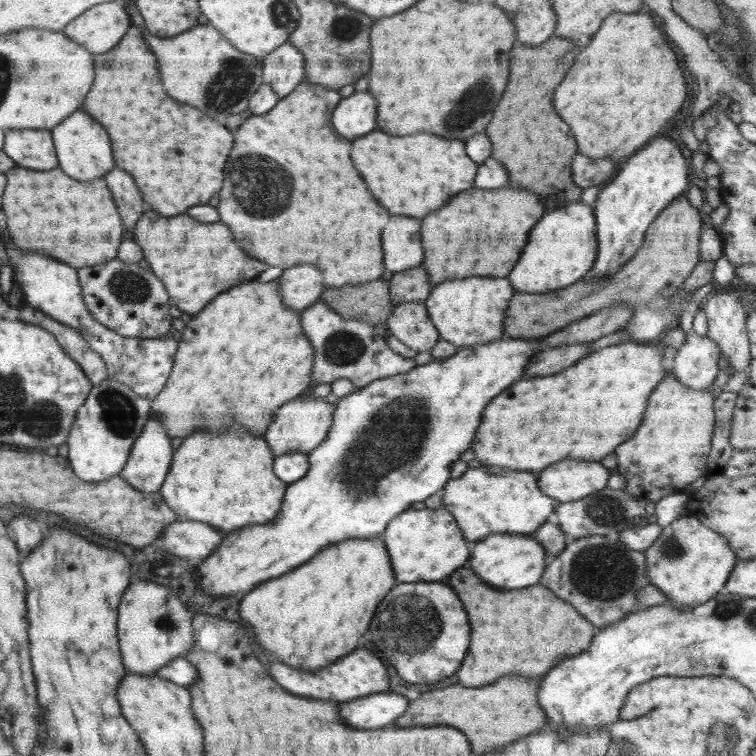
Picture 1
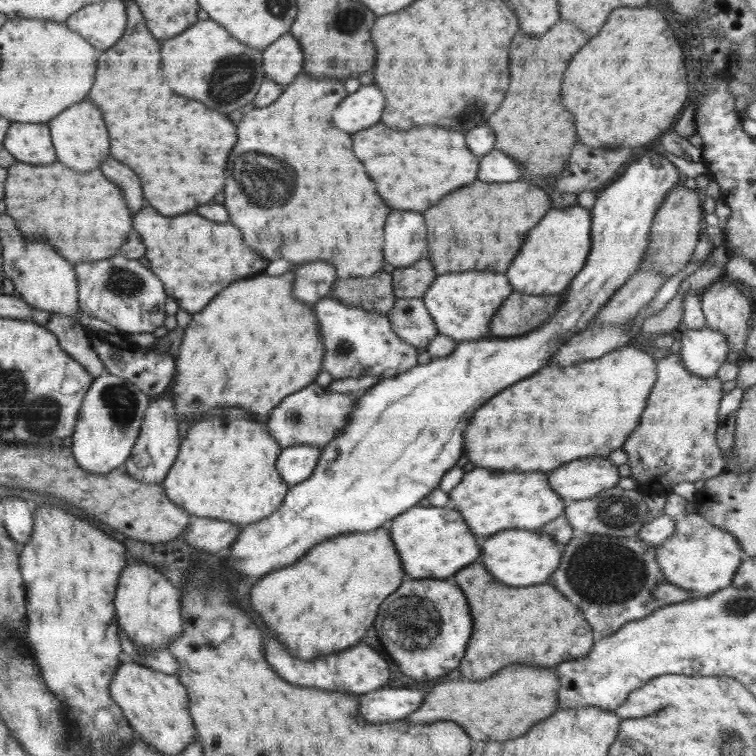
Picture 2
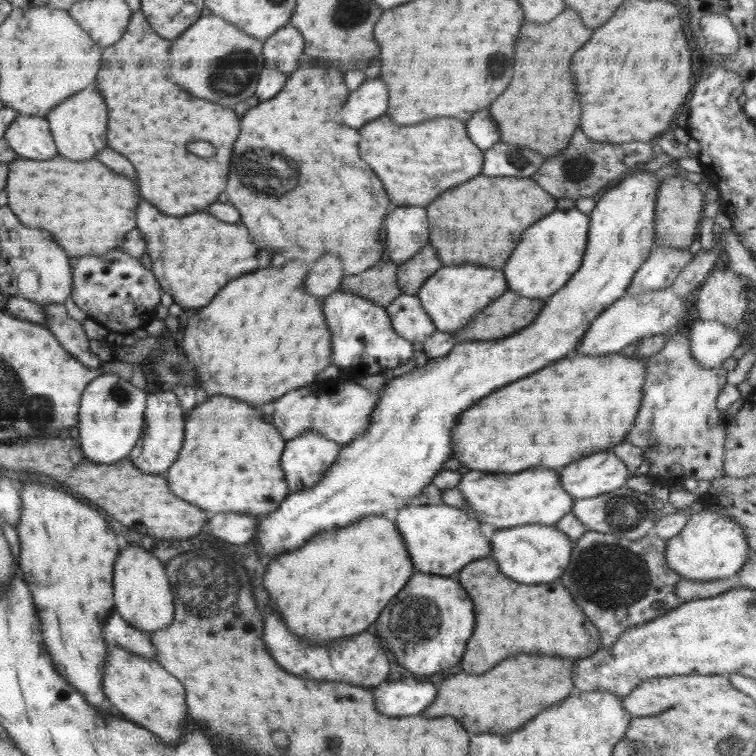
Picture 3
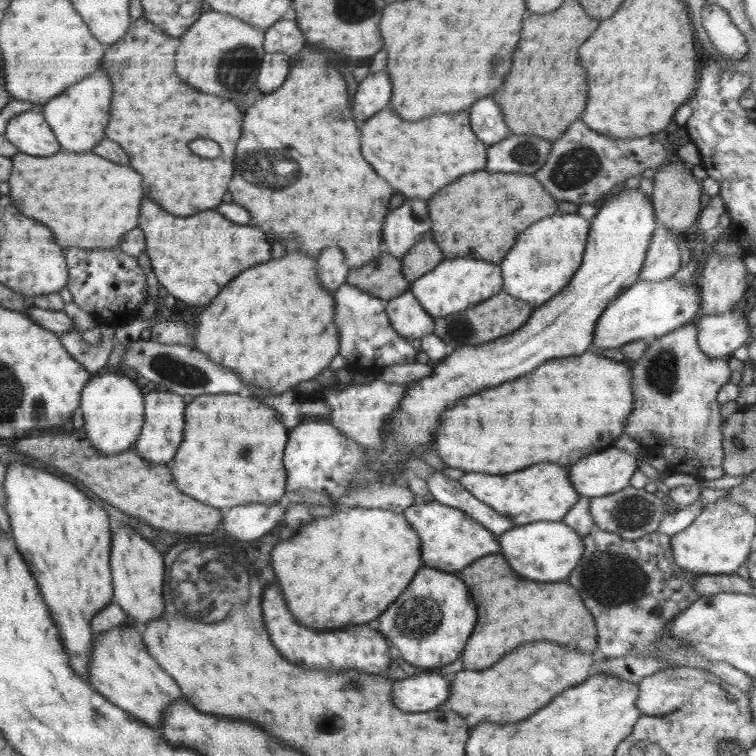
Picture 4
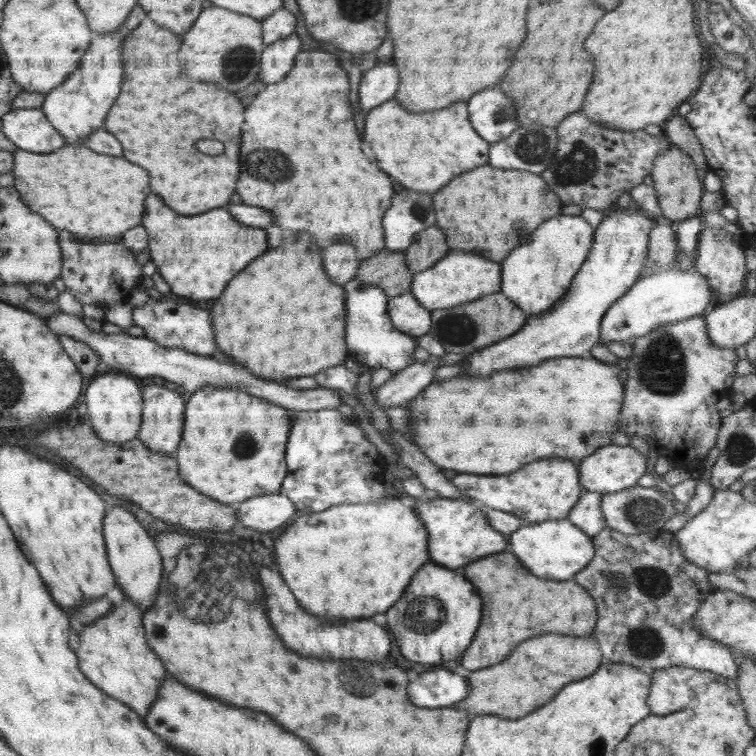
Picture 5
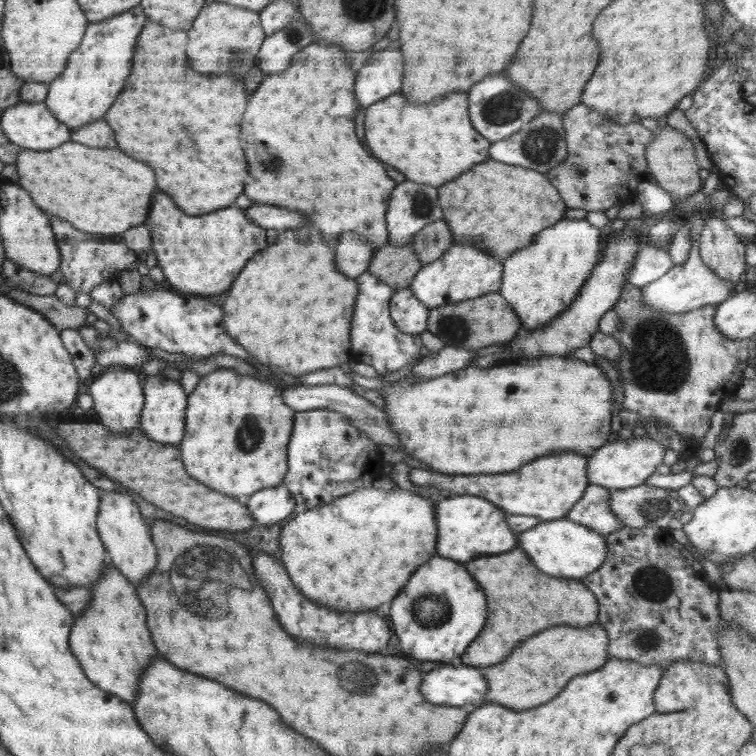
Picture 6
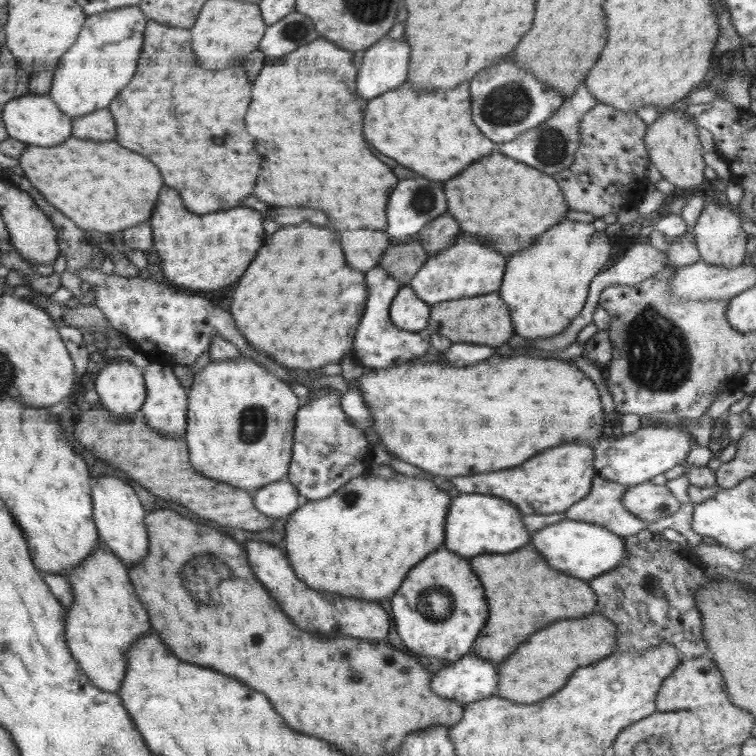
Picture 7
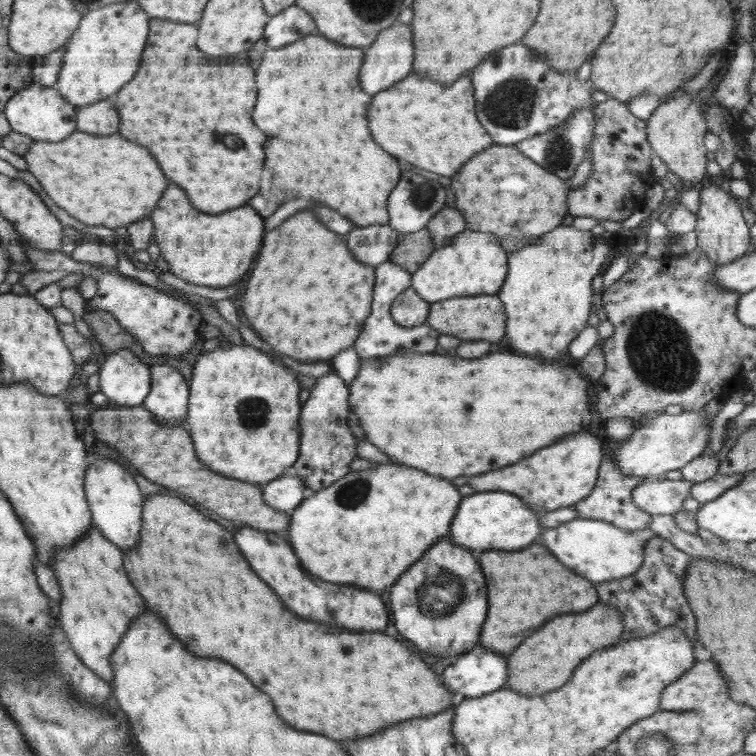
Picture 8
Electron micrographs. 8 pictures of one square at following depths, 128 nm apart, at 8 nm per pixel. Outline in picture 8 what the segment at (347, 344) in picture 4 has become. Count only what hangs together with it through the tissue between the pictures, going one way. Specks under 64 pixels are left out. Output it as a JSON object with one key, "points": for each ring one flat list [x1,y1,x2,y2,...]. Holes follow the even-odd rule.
{"points":[[388,260,375,266,376,284,374,285,374,296,372,299,372,312,366,318,364,326,354,344,351,346,360,360,372,359,376,357,388,356,400,351,400,349,412,349,419,353,432,353,438,346,438,336,434,328,430,328,428,323,419,324,412,328,406,328,396,324,391,315,392,303,394,299,404,290,411,287,412,273]]}

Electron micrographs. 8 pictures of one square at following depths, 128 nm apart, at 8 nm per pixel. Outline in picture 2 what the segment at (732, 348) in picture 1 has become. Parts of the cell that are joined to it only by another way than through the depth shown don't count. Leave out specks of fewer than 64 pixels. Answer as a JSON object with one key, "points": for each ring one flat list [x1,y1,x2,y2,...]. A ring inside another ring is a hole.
{"points":[[718,279,700,294,700,299,707,326,722,331,728,339,728,350,743,356,748,320,753,313,750,301,740,293,737,282]]}

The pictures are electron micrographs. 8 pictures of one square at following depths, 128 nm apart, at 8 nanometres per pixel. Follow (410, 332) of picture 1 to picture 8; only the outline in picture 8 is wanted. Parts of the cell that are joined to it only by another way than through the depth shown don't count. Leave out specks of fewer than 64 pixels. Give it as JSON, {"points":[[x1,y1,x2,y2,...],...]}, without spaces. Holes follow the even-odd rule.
{"points":[[407,288,400,293,392,303,391,315,396,324,406,328,412,328,426,323,430,314,431,303,412,288]]}

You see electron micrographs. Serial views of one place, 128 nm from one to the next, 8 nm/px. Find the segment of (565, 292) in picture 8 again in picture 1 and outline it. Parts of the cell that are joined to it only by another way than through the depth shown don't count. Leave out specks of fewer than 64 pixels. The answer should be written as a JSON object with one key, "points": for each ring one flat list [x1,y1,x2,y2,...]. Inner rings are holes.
{"points":[[580,201,548,212,530,232,518,264,508,274,510,284,520,292,548,292,578,282,592,268,598,254,594,209]]}

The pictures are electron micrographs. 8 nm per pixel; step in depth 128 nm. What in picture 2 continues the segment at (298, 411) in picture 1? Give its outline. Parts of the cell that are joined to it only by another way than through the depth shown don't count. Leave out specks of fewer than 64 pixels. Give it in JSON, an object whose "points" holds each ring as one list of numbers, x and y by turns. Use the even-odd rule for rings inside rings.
{"points":[[316,382,309,384,286,396,270,411,266,428,282,449,304,443,323,447,348,426,348,416,359,400,356,395,349,396,348,393,330,391,328,386,322,387]]}

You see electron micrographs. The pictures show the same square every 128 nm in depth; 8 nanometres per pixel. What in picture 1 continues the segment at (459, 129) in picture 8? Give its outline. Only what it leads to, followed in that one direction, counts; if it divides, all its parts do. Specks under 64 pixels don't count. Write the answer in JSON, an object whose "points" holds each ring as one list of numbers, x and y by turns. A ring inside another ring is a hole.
{"points":[[376,130,356,138,352,142,350,156,368,188,384,208,388,208,392,214,414,218,434,212,458,192,472,188,477,174,476,162,466,156,462,140,446,140,428,132,390,136]]}

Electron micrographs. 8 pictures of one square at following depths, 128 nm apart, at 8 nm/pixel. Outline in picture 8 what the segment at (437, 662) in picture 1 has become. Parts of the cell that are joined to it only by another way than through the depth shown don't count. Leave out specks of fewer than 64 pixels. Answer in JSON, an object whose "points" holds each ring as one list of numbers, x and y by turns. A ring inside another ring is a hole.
{"points":[[448,534,438,539,416,564,412,564,396,580,392,586,390,602,396,630,416,644,418,650,447,660,458,657,479,644,488,604,486,580,472,550,454,543],[454,590,460,590,460,596]]}

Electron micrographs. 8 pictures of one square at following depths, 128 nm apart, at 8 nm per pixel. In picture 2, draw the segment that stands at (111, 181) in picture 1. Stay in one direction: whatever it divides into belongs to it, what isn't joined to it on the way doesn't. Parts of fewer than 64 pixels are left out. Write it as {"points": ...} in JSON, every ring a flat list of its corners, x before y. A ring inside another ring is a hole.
{"points":[[108,158,108,160,104,160,100,170,108,180,112,180,114,184,118,184,124,190,124,200,126,200,130,212,136,214,144,206,144,196,142,196,142,184,140,184,138,176,132,172,132,168,128,168,126,164,122,164,114,158]]}

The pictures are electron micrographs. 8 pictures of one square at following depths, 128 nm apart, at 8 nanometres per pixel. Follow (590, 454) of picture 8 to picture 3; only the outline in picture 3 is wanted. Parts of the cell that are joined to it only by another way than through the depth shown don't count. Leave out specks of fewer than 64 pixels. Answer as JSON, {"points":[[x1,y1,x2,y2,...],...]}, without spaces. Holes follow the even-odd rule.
{"points":[[526,469,516,474,488,474,488,472,470,472,461,475,459,489,468,500,468,507,476,512,476,520,491,524,496,529,521,527,532,523,555,525,560,518,569,513,575,498,560,485,556,469]]}

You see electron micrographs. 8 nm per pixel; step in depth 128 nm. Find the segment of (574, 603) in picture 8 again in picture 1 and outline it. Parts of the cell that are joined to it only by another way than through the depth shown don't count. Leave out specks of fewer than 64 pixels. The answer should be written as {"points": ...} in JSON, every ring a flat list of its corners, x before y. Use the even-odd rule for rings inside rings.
{"points":[[462,567,441,582,458,592,458,598,464,602,464,608,468,612,468,620,472,626,470,650,468,650,462,666,456,672,458,682,467,687,490,684,504,674,520,674,520,676,530,676,530,678,536,679,543,678,558,663,584,652,598,631,587,618,584,618,570,604,540,584,514,590,494,590,494,588,488,588,486,584,482,584,480,578,470,568,462,570]]}

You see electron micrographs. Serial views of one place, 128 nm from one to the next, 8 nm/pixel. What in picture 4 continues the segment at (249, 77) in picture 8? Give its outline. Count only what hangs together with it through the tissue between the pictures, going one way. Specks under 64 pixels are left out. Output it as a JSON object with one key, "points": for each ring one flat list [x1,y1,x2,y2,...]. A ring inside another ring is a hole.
{"points":[[142,16,130,23,120,40,107,47,101,64,114,84,114,96,106,136,124,148,132,168,144,176,142,188,146,198,158,202,170,214,192,216,216,208,228,192,244,114,232,100,202,94,174,74,160,74,156,78,156,70,150,62,156,64,156,68,174,66,178,44,178,38,160,32,160,28],[196,138,216,140,222,154,216,160,196,160,196,154,188,150,188,144]]}

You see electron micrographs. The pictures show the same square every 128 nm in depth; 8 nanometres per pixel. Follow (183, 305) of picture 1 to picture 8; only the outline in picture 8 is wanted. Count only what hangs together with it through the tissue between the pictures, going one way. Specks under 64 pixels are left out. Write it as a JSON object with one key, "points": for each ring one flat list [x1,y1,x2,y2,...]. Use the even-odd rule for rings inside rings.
{"points":[[170,186,164,192,150,218,154,222,153,241,168,262,168,271,186,282,214,288,228,286,246,274,264,236,264,222,254,208,242,206,222,214,204,214,190,206,180,186]]}

